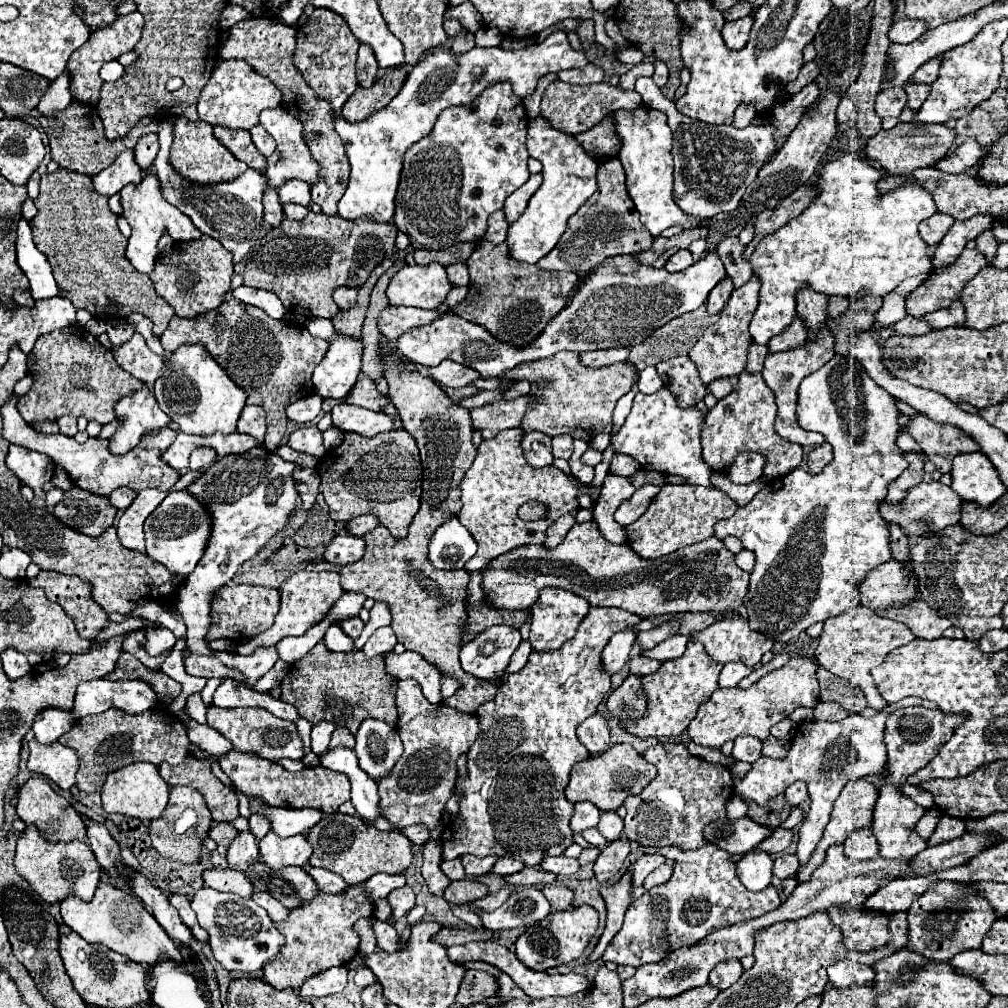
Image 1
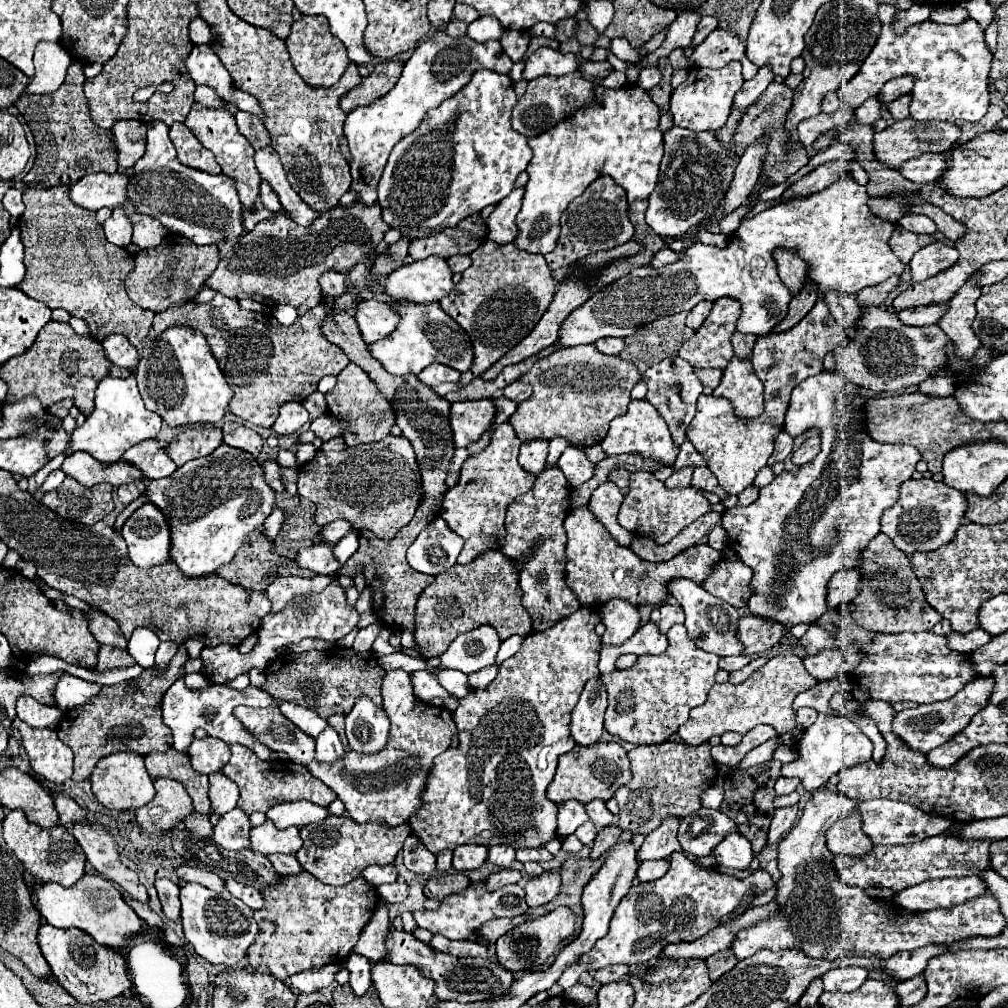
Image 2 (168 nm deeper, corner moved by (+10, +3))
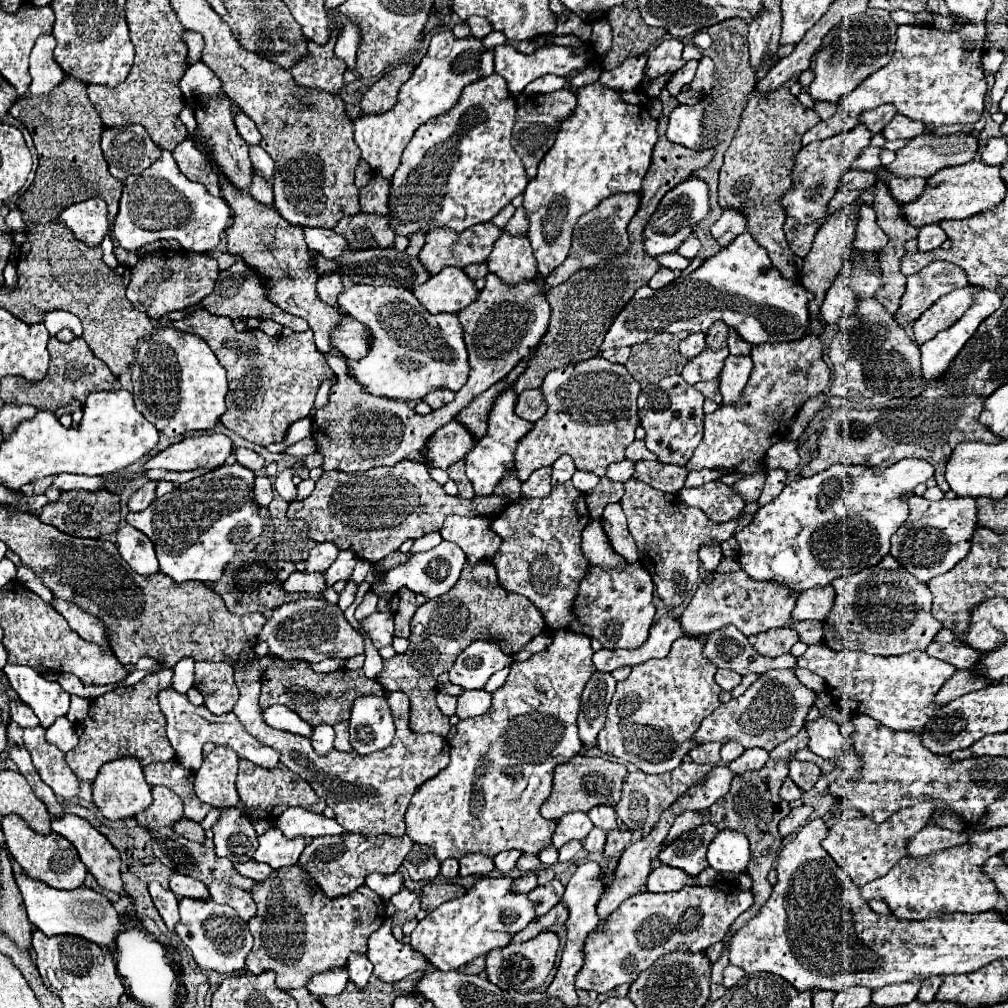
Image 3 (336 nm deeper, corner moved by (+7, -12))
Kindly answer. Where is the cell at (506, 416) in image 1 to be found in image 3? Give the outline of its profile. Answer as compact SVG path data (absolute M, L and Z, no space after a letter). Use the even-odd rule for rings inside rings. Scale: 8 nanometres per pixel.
M452 420L450 424L438 428L434 436L428 440L426 448L426 460L430 466L448 470L452 464L462 460L470 448L474 448L476 440L472 432L458 420Z

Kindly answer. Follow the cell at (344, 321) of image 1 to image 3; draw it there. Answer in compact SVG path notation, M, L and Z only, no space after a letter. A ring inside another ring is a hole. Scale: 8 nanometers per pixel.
M202 306L190 312L184 320L170 322L170 326L206 340L218 362L228 372L228 410L220 418L220 422L228 430L260 446L280 442L292 422L310 414L320 384L324 380L336 378L326 362L326 356L318 352L314 334L310 330L292 334L290 338L268 336L262 330L238 332L232 320L228 320L226 316L214 316Z

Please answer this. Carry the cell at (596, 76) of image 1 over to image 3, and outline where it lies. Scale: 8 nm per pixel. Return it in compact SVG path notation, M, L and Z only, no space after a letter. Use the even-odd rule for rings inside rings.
M638 54L634 58L628 58L618 68L602 72L598 82L616 92L636 92L644 78L644 68L646 68L646 54Z

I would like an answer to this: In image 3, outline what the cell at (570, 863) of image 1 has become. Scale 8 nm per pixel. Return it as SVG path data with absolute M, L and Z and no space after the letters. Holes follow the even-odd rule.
M522 854L520 860L518 860L518 864L516 864L516 868L518 868L520 872L538 872L538 870L542 870L544 866L542 866L542 862L538 860L538 856L534 856L534 854Z

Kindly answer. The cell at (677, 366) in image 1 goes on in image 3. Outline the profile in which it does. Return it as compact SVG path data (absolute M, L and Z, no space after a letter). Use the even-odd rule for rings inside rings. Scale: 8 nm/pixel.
M680 374L666 376L658 384L648 384L642 388L638 398L638 416L646 430L646 446L658 456L660 462L686 466L704 434L702 404L704 396L694 390L694 386L690 386Z

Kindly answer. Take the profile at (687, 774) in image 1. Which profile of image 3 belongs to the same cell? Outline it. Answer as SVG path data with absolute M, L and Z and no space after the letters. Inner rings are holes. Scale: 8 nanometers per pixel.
M684 760L678 768L674 768L672 772L666 772L666 774L646 774L642 770L636 770L636 772L630 772L624 780L624 788L622 788L622 798L620 802L614 806L616 814L622 818L622 822L634 832L634 830L642 830L644 834L650 832L654 828L654 824L658 824L658 818L660 814L672 806L678 798L682 798L688 788L692 786L700 786L704 784L706 776L710 774L710 770L714 768L716 764L696 764L692 760Z

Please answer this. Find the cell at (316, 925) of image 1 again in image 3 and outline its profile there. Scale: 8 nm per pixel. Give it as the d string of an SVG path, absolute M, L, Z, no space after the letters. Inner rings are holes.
M300 866L280 868L276 870L276 876L266 882L258 882L256 886L258 888L254 888L252 898L258 904L258 914L248 922L248 928L254 936L254 948L246 958L246 968L252 974L262 974L266 970L276 972L276 986L284 992L306 986L314 974L322 974L332 968L344 968L350 954L366 952L366 942L370 934L378 930L386 918L386 902L370 888L360 886L352 894L328 898L318 888L314 878L310 878L310 874L304 872Z

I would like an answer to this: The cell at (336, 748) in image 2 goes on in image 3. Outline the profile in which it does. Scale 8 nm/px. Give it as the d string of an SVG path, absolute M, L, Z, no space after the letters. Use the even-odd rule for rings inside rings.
M316 726L314 734L312 734L312 746L320 756L326 756L332 748L334 748L334 728L332 726Z

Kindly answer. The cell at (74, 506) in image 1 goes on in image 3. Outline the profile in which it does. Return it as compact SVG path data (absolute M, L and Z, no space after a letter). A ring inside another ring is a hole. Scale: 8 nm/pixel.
M70 490L62 492L58 502L50 502L42 508L38 518L44 524L52 524L60 532L78 536L78 538L100 538L102 534L110 534L118 530L118 520L120 520L120 504L118 504L118 494L110 490L98 490L98 492L88 492L88 490Z

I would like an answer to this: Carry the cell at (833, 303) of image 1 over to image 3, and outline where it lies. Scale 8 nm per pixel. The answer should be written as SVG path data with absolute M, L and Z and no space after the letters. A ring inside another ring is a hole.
M814 334L804 336L802 340L796 340L796 342L754 346L752 354L750 354L754 360L754 368L752 368L752 376L750 376L746 388L744 388L742 400L738 404L730 404L730 406L722 404L716 412L704 416L704 438L698 444L698 448L694 450L692 458L688 460L686 468L688 470L704 470L704 468L714 470L714 468L718 468L728 474L742 472L742 478L738 482L734 482L730 488L738 496L742 496L744 502L756 502L760 498L760 492L762 492L762 486L764 486L764 480L768 474L768 470L764 466L764 458L766 458L768 448L788 436L790 422L796 416L796 412L802 408L802 404L810 396L824 392L830 384L830 368L822 360L822 352L824 352L822 340L820 340L820 336L814 336Z

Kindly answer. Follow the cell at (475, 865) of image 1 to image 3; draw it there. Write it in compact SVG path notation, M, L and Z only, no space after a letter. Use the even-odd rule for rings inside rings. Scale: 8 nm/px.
M468 854L460 860L460 876L486 876L494 870L494 862L492 858L484 856L484 854Z

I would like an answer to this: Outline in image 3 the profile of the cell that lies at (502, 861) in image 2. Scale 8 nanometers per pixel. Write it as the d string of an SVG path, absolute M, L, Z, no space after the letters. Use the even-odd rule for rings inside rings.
M508 850L508 852L498 854L498 856L494 858L496 870L498 870L500 874L508 874L510 870L514 870L514 866L516 866L516 862L518 862L520 856L522 856L520 850Z

